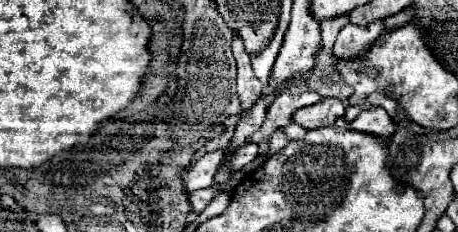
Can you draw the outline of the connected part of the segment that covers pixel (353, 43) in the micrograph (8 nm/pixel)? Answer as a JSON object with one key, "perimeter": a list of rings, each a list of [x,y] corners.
{"perimeter":[[[372,22],[366,28],[346,24],[340,30],[338,40],[334,44],[334,56],[336,58],[358,58],[358,56],[362,56],[364,52],[370,50],[370,46],[376,42],[376,38],[380,36],[382,30],[384,30],[382,22]]]}

